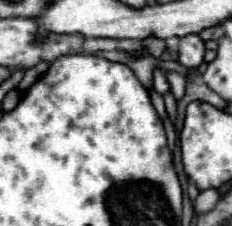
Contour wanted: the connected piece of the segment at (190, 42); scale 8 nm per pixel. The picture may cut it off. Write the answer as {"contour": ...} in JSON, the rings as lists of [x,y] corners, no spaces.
{"contour":[[[186,35],[178,45],[178,63],[186,69],[196,69],[204,57],[204,41],[198,35]]]}

